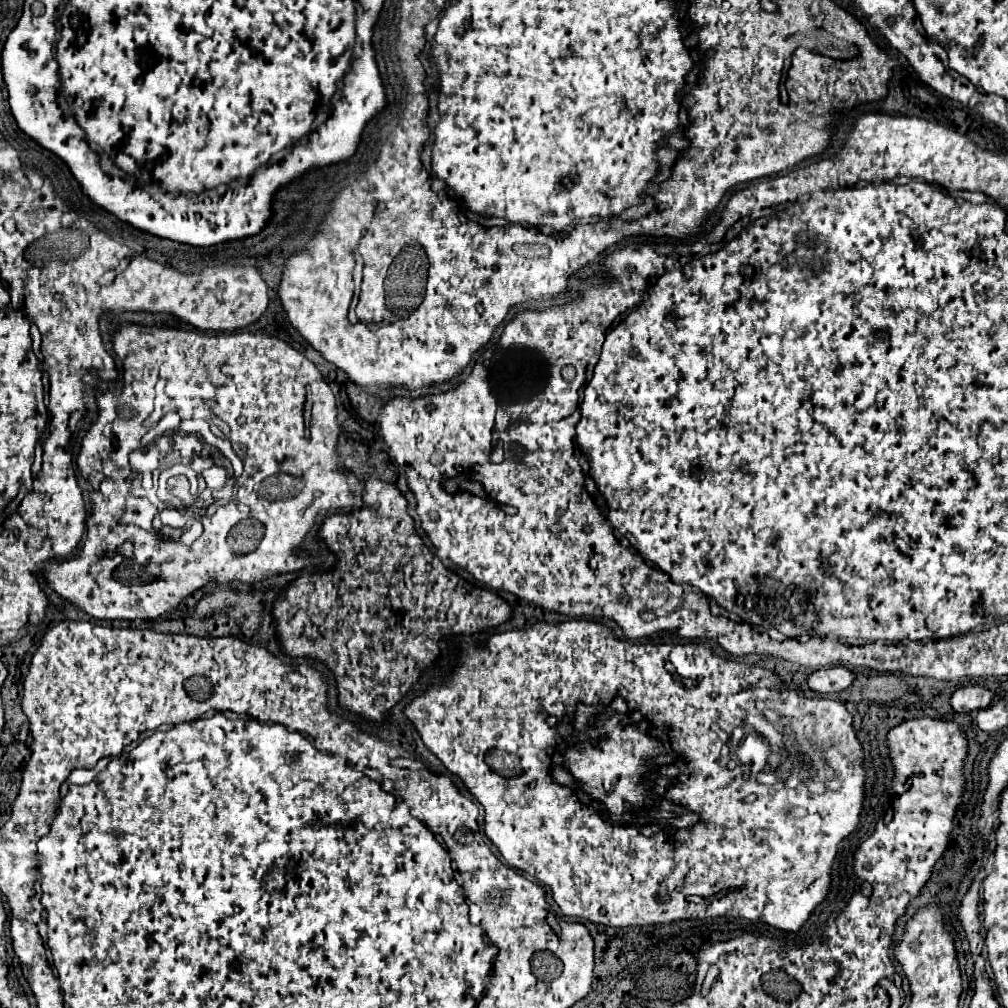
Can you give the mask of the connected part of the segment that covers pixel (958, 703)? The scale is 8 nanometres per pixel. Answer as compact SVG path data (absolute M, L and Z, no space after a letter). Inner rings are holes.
M968 686L968 688L958 688L952 694L952 708L956 712L972 712L972 710L982 710L990 704L992 692L980 686Z

